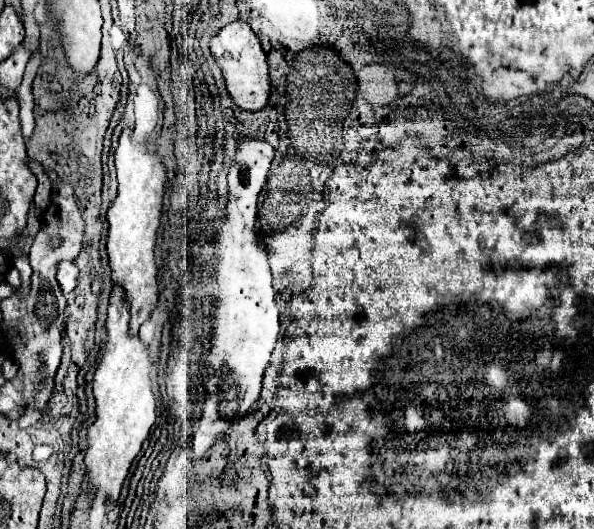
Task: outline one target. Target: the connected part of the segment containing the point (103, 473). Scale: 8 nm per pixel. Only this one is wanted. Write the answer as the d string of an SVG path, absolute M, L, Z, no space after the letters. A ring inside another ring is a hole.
M117 283L111 291L111 303L107 311L109 343L93 377L97 419L89 427L87 433L89 447L85 453L89 483L91 487L95 487L95 491L103 489L109 501L117 501L121 485L129 473L129 467L137 453L141 451L143 441L147 439L157 419L157 397L151 381L153 361L151 355L143 351L141 337L129 333L129 319L131 313L127 307L127 295L123 295L123 287L119 287Z

